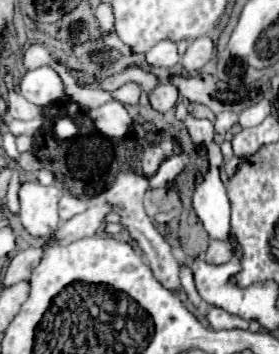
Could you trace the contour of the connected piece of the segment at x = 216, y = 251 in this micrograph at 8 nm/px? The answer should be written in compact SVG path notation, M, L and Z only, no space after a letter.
M209 241L209 249L205 253L205 261L213 265L223 265L233 257L231 241Z

